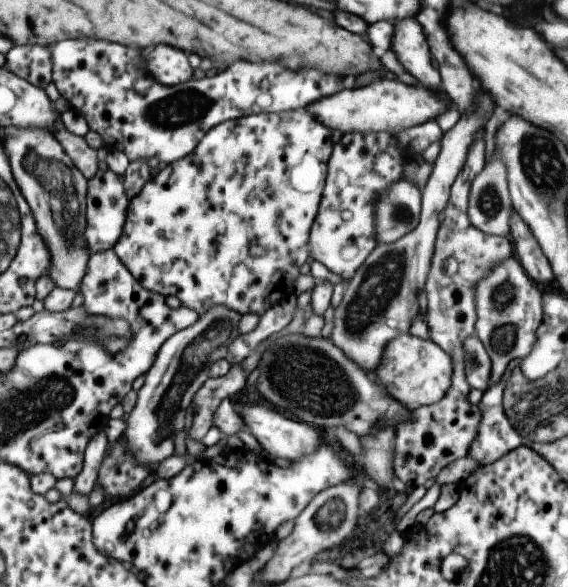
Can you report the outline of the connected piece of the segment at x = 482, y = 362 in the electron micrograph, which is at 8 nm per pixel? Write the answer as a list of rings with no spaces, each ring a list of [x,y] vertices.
[[[474,334],[467,335],[461,347],[463,347],[463,375],[467,385],[479,391],[486,390],[489,385],[491,364],[481,341]]]

